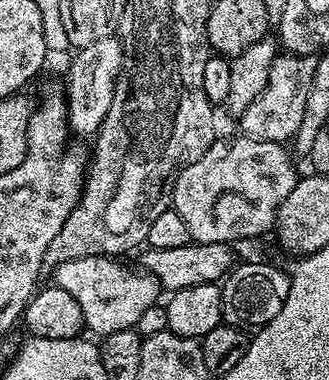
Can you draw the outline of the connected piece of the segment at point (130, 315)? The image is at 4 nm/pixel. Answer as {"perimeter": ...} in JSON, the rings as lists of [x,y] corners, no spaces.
{"perimeter":[[[85,257],[84,259],[72,259],[68,263],[60,263],[52,270],[53,284],[59,285],[76,303],[80,303],[80,311],[84,311],[84,323],[89,332],[98,333],[99,338],[112,335],[116,331],[124,331],[137,326],[140,315],[148,311],[159,300],[160,282],[153,273],[143,271],[141,268],[129,269],[126,265],[121,265],[121,260],[112,257]]]}

